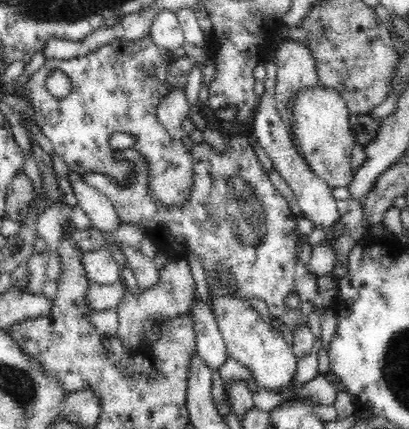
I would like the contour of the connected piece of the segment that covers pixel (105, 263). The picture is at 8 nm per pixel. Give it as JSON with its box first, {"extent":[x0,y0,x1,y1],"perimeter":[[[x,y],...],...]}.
{"extent":[82,248,120,285],"perimeter":[[[106,248],[84,252],[82,264],[86,270],[88,281],[100,285],[112,285],[120,281],[120,268],[114,260],[112,253]]]}

